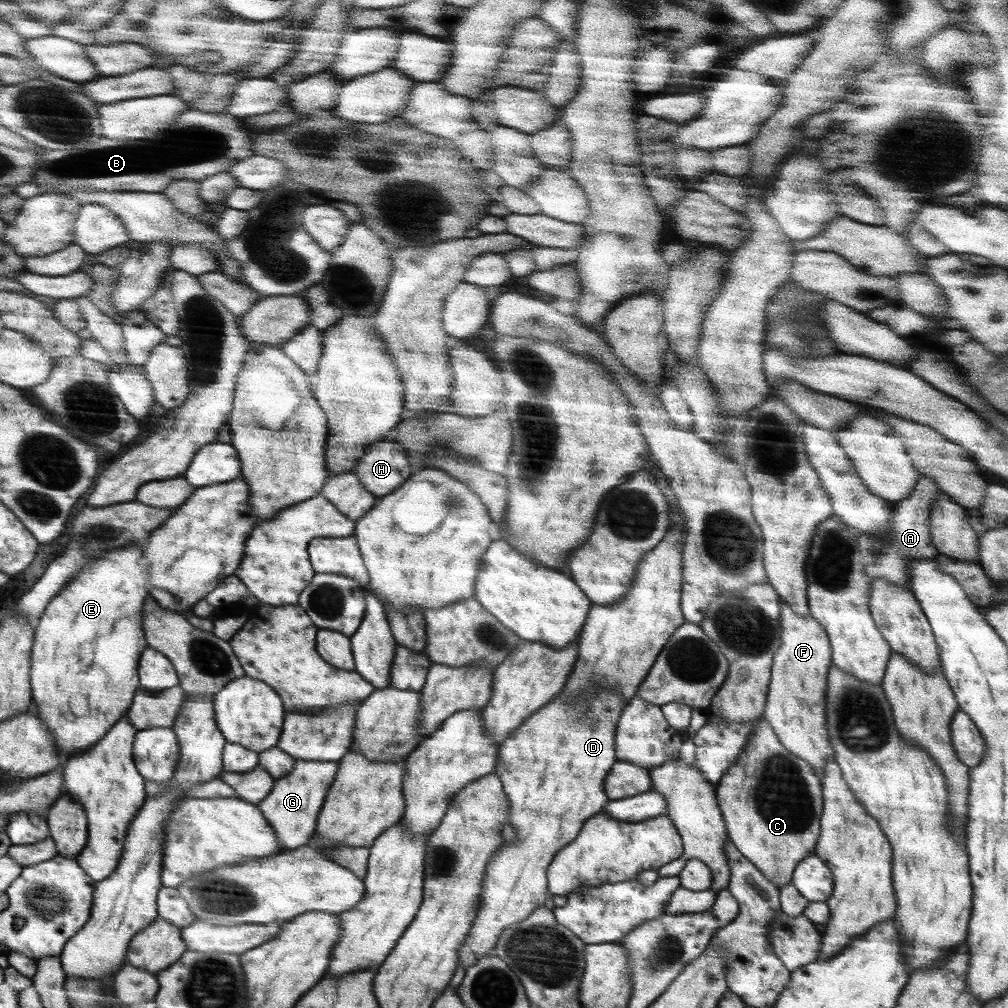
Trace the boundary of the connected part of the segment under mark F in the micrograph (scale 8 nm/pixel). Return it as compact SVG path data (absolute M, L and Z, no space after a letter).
M780 599L780 612L779 612L779 626L781 627L781 644L780 647L774 652L774 659L772 659L772 669L771 669L771 680L767 694L767 706L764 709L762 718L766 719L771 726L774 728L775 733L778 735L780 743L787 748L788 751L791 751L792 754L803 758L806 762L811 763L812 768L815 770L815 773L822 778L824 775L824 769L827 768L828 759L835 759L835 750L831 746L831 734L829 733L829 727L827 726L827 678L830 671L830 666L832 665L831 658L831 642L830 636L827 635L827 632L824 630L822 624L819 623L818 619L814 619L810 612L807 616L796 614L796 611L792 610L789 603L786 603L784 599Z

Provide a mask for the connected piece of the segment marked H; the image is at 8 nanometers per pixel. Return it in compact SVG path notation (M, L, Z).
M387 440L378 441L368 448L352 472L364 488L377 497L396 490L412 475L404 447L396 441Z

